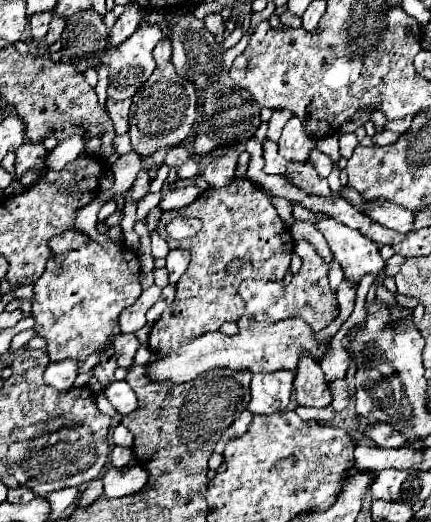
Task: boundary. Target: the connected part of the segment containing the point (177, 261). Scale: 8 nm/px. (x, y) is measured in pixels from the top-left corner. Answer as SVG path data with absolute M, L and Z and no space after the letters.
M177 248L177 250L171 250L167 254L167 270L169 270L171 284L177 284L177 280L181 278L181 274L187 270L189 262L191 262L191 256L189 256L187 250Z

